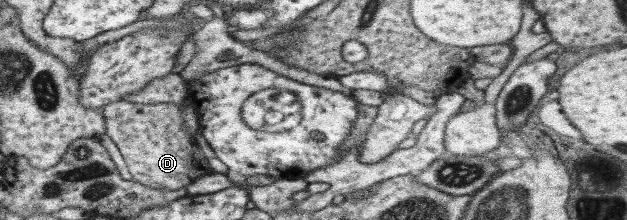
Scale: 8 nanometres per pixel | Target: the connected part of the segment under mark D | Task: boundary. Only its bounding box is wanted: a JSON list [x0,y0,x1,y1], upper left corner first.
[102,97,213,190]

